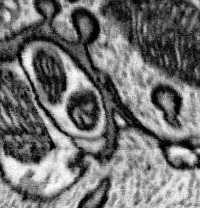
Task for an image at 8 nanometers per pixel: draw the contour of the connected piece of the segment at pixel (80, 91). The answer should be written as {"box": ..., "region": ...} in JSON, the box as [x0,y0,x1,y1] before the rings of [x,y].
{"box":[21,36,107,138],"region":[[[33,36],[21,46],[21,64],[39,96],[41,106],[49,112],[55,124],[73,138],[101,138],[107,132],[107,110],[99,86],[89,78],[83,66],[55,40]]]}

